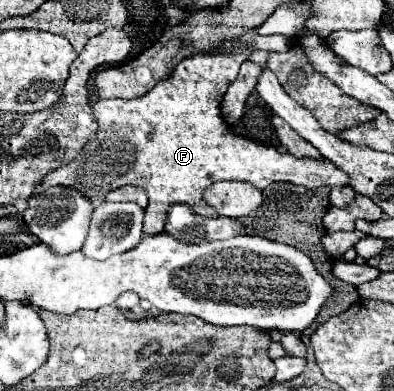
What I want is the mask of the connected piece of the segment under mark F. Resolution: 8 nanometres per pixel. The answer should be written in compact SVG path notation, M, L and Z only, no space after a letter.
M271 35L271 37L253 37L249 41L249 47L239 53L217 53L217 55L193 55L185 61L181 61L169 79L157 83L147 95L137 99L103 99L93 105L93 115L99 121L97 133L89 137L83 151L75 155L75 159L59 169L49 171L41 183L37 183L37 191L43 191L51 185L61 187L73 187L75 191L81 191L87 199L103 199L109 191L135 185L141 187L147 197L147 219L143 225L145 235L157 235L163 231L167 211L175 203L189 205L197 215L203 217L217 217L215 209L205 205L203 191L217 183L217 181L247 181L259 189L265 189L267 185L275 181L303 185L307 189L315 189L321 185L329 187L345 187L349 185L349 175L335 167L327 159L309 159L309 157L295 157L291 153L279 153L273 145L261 145L249 139L243 139L231 131L231 127L221 119L219 103L229 87L229 83L237 77L239 65L249 59L251 51L265 49L265 51L287 51L291 47L291 41L285 35Z

